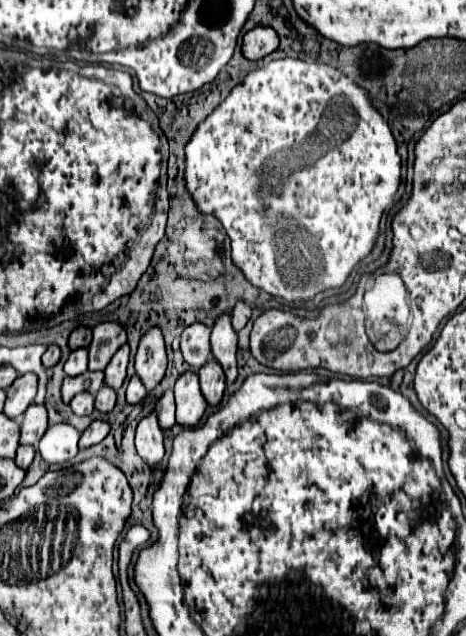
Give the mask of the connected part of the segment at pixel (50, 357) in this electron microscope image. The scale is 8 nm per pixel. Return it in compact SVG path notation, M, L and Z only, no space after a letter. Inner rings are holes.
M56 344L48 346L48 350L46 350L44 356L42 356L42 364L46 364L46 368L50 368L50 366L54 366L58 360L60 360L60 348L58 348Z

